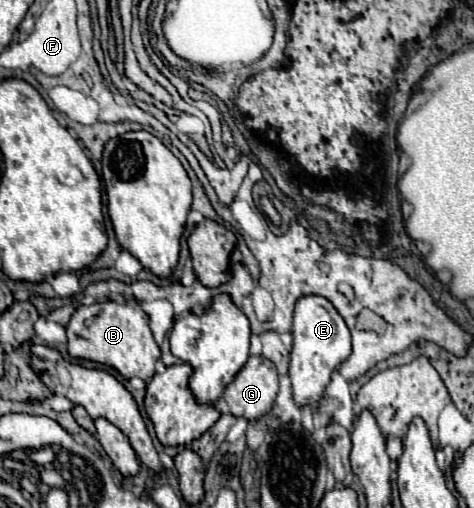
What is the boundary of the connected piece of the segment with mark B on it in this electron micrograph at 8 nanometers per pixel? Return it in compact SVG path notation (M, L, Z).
M124 298L120 302L116 300L102 300L102 302L94 302L90 306L78 306L76 312L72 314L68 326L68 352L74 358L88 358L106 366L116 368L124 378L142 378L144 382L148 382L154 376L154 364L160 358L160 348L152 336L150 330L150 322L148 322L148 314L142 310L140 302L136 298Z

